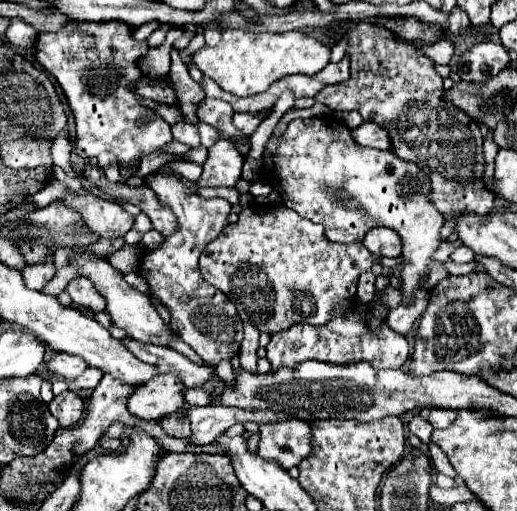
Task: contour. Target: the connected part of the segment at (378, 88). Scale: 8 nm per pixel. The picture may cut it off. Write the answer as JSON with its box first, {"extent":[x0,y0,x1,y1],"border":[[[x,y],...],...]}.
{"extent":[314,23,494,217],"border":[[[356,23],[346,25],[342,35],[348,37],[348,55],[350,55],[350,79],[338,83],[338,93],[332,93],[332,87],[326,87],[314,99],[330,107],[332,111],[358,111],[364,121],[374,121],[390,131],[392,135],[392,151],[404,159],[418,163],[428,171],[432,181],[432,201],[438,211],[446,217],[460,213],[476,213],[488,215],[494,209],[494,195],[484,187],[484,155],[482,155],[482,135],[480,127],[468,119],[462,111],[456,111],[452,103],[440,101],[440,93],[444,93],[442,77],[434,71],[434,63],[420,55],[410,43],[394,37],[386,27],[378,27],[372,23]]]}

